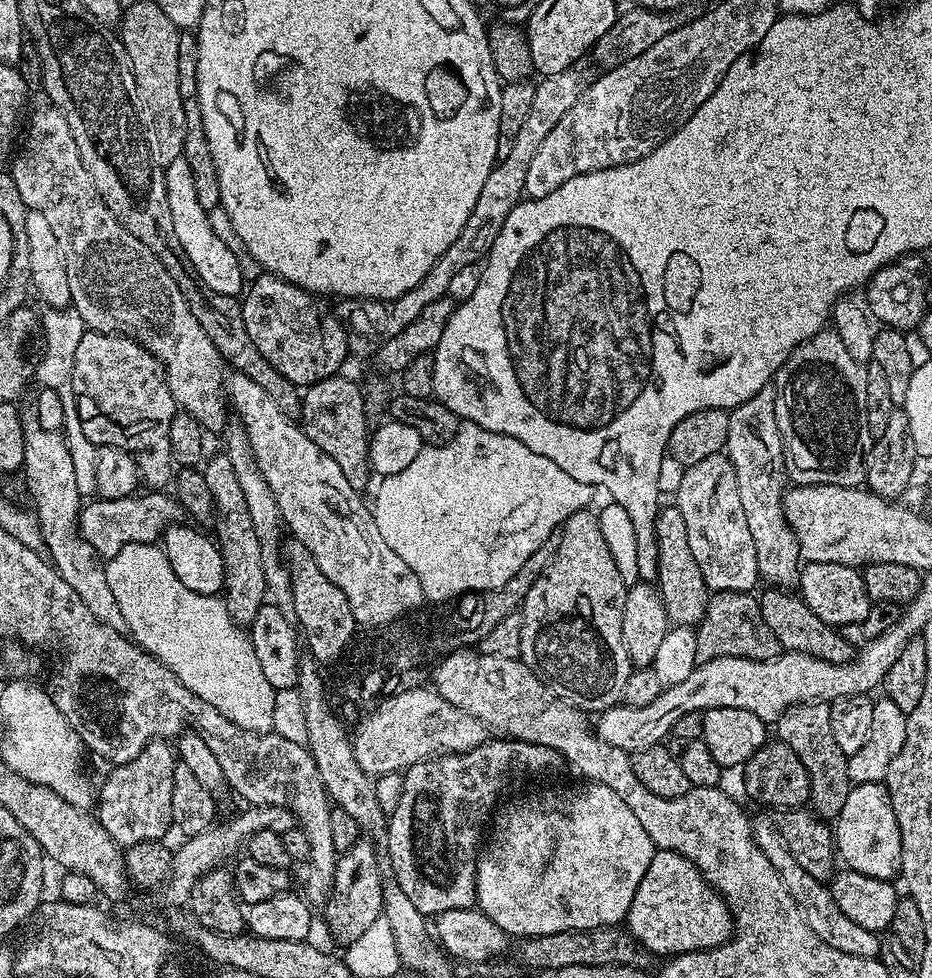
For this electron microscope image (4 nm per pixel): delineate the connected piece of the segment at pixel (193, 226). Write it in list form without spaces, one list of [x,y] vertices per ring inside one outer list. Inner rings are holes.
[[[182,158],[170,162],[170,166],[163,169],[162,179],[166,186],[175,237],[178,238],[179,245],[182,246],[193,270],[208,289],[218,294],[237,297],[246,284],[242,278],[241,266],[238,265],[234,254],[215,237],[214,230],[210,227],[208,212],[198,203],[198,194],[194,189],[194,174],[190,166]]]

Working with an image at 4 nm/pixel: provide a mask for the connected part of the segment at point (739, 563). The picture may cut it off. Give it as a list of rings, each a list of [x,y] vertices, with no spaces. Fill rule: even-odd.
[[[727,455],[702,458],[694,466],[684,469],[682,484],[674,495],[674,506],[682,510],[682,518],[686,521],[686,534],[690,542],[690,552],[702,570],[702,578],[706,582],[709,593],[714,592],[752,592],[760,580],[758,558],[754,550],[754,538],[750,534],[750,526],[746,522],[746,514],[742,510],[742,502],[738,498],[738,478],[734,474],[734,466]]]

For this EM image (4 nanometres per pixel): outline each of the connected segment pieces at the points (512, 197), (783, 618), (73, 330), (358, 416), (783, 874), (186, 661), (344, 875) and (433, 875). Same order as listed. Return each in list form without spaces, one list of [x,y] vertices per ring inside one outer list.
[[[571,68],[562,74],[541,77],[535,85],[533,105],[530,106],[530,111],[514,138],[514,146],[510,146],[510,154],[506,154],[506,158],[490,170],[490,178],[486,178],[482,194],[478,194],[478,202],[474,202],[468,225],[462,230],[462,234],[458,234],[454,246],[450,246],[450,250],[446,250],[446,254],[438,258],[430,274],[426,274],[426,278],[422,278],[422,282],[418,282],[414,290],[393,300],[344,298],[339,301],[338,315],[348,335],[348,351],[353,357],[375,357],[380,347],[390,342],[394,334],[406,330],[406,326],[410,326],[410,322],[414,322],[414,318],[418,318],[418,314],[422,314],[422,310],[426,310],[430,302],[438,302],[438,298],[448,295],[450,281],[454,279],[454,274],[458,270],[463,270],[471,264],[480,264],[487,257],[489,250],[494,246],[494,238],[498,238],[510,210],[514,210],[514,206],[525,199],[526,173],[530,170],[534,153],[537,152],[538,146],[542,146],[546,134],[550,134],[554,126],[558,126],[558,118],[562,118],[574,106],[574,102],[578,102],[581,92],[586,87],[586,80]]]
[[[768,586],[763,590],[765,592],[759,593],[758,596],[762,618],[766,621],[766,626],[770,626],[774,638],[778,638],[784,652],[806,654],[822,658],[822,662],[835,664],[845,664],[854,658],[854,645],[846,642],[843,631],[839,627],[822,622],[822,618],[818,618],[818,614],[814,614],[814,610],[810,610],[799,595],[779,586]]]
[[[48,308],[41,313],[44,334],[44,353],[41,356],[40,364],[36,368],[36,380],[42,384],[47,391],[55,392],[61,402],[62,408],[62,429],[65,435],[67,448],[72,458],[74,475],[78,490],[83,497],[91,497],[96,490],[95,463],[97,461],[97,445],[90,442],[82,433],[81,419],[78,418],[77,402],[73,394],[73,370],[75,351],[78,350],[78,343],[81,342],[85,326],[82,316],[76,308]]]
[[[344,374],[307,385],[302,392],[299,419],[304,433],[314,442],[314,446],[318,446],[322,454],[330,454],[330,458],[334,458],[334,463],[342,469],[342,474],[346,474],[346,482],[358,490],[364,490],[374,473],[368,460],[370,416],[364,411],[362,388],[347,380]]]
[[[755,821],[752,824],[752,837],[756,839],[756,845],[760,847],[762,854],[766,854],[770,866],[774,866],[778,878],[782,878],[786,890],[802,910],[806,918],[806,926],[814,930],[817,938],[826,942],[826,946],[834,946],[834,950],[842,950],[842,954],[850,954],[854,958],[875,960],[879,957],[881,937],[863,926],[858,926],[858,922],[850,922],[850,918],[846,918],[846,914],[838,910],[838,902],[834,902],[831,887],[825,881],[814,878],[814,874],[806,874],[806,870],[798,866],[798,858],[790,854],[786,842],[782,842],[782,838],[776,833],[775,823]]]
[[[159,543],[126,545],[116,557],[107,561],[106,569],[110,589],[135,643],[155,660],[162,661],[180,679],[182,686],[202,698],[202,702],[214,706],[214,710],[230,718],[230,722],[251,732],[273,731],[271,723],[277,689],[266,682],[266,674],[262,674],[262,666],[258,666],[251,639],[240,633],[243,631],[238,630],[219,595],[207,596],[186,590],[186,586],[178,582],[178,574],[174,574],[174,566],[170,566],[168,555]]]
[[[362,838],[350,846],[350,850],[339,853],[336,857],[336,873],[332,883],[332,895],[323,905],[324,920],[328,923],[328,932],[341,946],[352,944],[384,911],[384,885],[386,876],[380,873],[380,860],[376,857],[377,845],[371,839]]]
[[[489,738],[480,744],[474,750],[469,752],[454,752],[451,754],[441,754],[430,760],[423,760],[421,764],[410,766],[404,772],[404,785],[402,786],[402,802],[398,802],[398,806],[388,816],[388,842],[386,851],[388,851],[388,860],[392,863],[391,879],[402,890],[402,894],[406,894],[406,898],[410,898],[410,902],[414,902],[414,906],[425,918],[432,918],[437,913],[458,910],[459,908],[471,908],[476,904],[476,861],[478,859],[478,847],[476,848],[476,831],[480,827],[487,825],[490,820],[490,813],[497,807],[498,801],[501,799],[500,791],[508,784],[508,779],[515,772],[525,772],[528,776],[544,776],[547,772],[555,770],[559,764],[562,764],[560,753],[555,752],[553,748],[547,748],[541,744],[531,744],[525,740],[517,740],[515,738]]]

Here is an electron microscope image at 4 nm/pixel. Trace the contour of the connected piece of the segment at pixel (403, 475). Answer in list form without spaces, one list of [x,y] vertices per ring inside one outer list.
[[[467,422],[461,423],[458,434],[453,440],[445,444],[424,446],[406,470],[385,476],[379,483],[381,484],[376,488],[376,501],[371,501],[370,504],[372,516],[378,522],[378,530],[382,530],[382,538],[386,538],[386,546],[390,546],[390,550],[394,550],[394,554],[398,554],[398,558],[402,558],[402,562],[406,562],[406,566],[410,566],[410,570],[418,574],[418,582],[422,582],[422,590],[429,601],[448,599],[451,601],[464,593],[482,592],[489,588],[506,586],[506,582],[510,581],[510,578],[513,578],[514,574],[525,565],[526,558],[534,554],[534,550],[538,550],[565,520],[569,520],[576,512],[585,511],[591,505],[588,503],[594,495],[592,485],[578,482],[578,478],[570,478],[566,470],[554,466],[550,458],[542,454],[534,454],[534,450],[530,450],[530,446],[522,446],[518,438],[510,438],[506,434],[491,432],[482,426]]]

